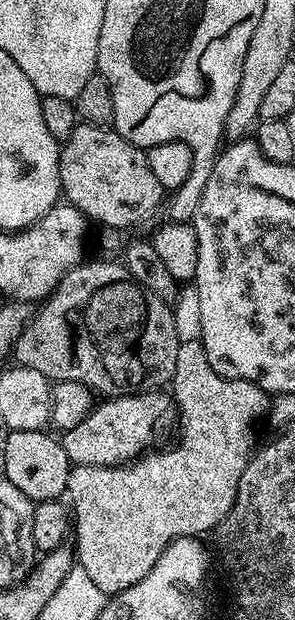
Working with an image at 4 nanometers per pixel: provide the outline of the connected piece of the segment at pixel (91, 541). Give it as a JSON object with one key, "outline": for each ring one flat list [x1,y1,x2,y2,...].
{"outline":[[199,339,186,340,181,343,178,350,178,366,170,385,170,392,174,397,175,407,176,404,180,407,180,441,172,449,164,448,161,452,148,450,139,458,115,468,99,468,89,464,77,464,68,469,66,500,74,517,74,540,76,536,74,556,79,567,84,568,86,574,90,574,90,579,98,585,98,590,102,590,105,594,115,594,134,586,134,582,142,582,142,578,146,578,146,574,150,574,150,570,154,570,154,562,158,562,162,550,166,550,166,546,170,546,170,542,174,542,183,536,203,537,203,532,211,533,216,525,226,518,230,506,234,506,234,498,238,494,238,482,242,482,242,470,246,470,249,459,258,444,256,423,263,416,265,419,270,412,269,393,262,391,254,382,228,380,216,373,210,366,210,362,206,358,206,350]]}

